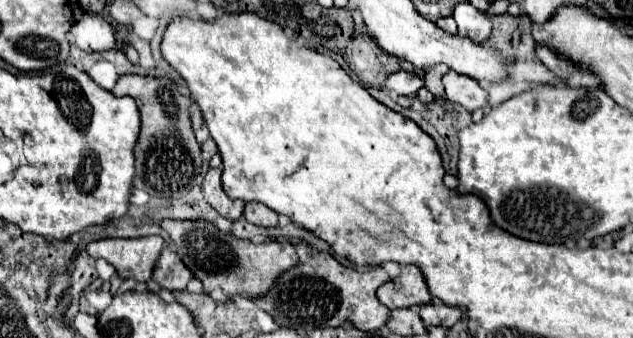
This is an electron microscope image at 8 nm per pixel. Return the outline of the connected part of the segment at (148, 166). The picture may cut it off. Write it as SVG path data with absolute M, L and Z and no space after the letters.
M141 75L119 77L117 85L113 87L113 95L133 97L141 111L141 133L135 147L135 189L143 189L153 197L165 199L185 197L201 173L201 147L195 141L191 121L187 121L187 105L191 103L189 97L179 95L169 79Z

